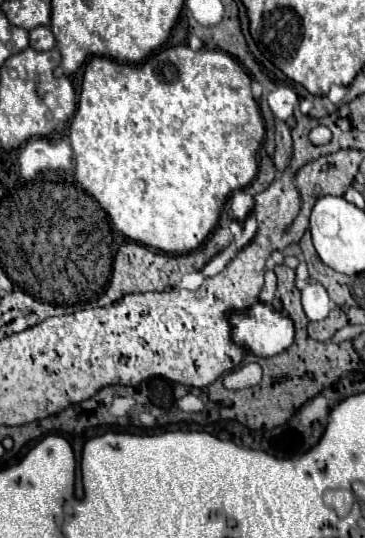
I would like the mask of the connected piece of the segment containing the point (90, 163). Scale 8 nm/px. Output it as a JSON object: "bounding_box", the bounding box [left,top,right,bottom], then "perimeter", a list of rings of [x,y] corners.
{"bounding_box":[69,44,265,254],"perimeter":[[[187,44],[163,48],[161,52],[147,58],[141,66],[117,62],[117,60],[103,58],[103,56],[91,58],[85,68],[85,74],[83,74],[77,112],[69,126],[69,138],[71,138],[71,146],[73,146],[73,154],[75,154],[77,182],[101,204],[101,208],[111,216],[111,220],[119,232],[123,232],[125,236],[129,236],[131,240],[135,240],[139,244],[145,244],[145,246],[151,246],[151,248],[157,248],[157,250],[169,252],[169,254],[187,254],[195,248],[199,248],[203,244],[203,240],[211,234],[211,230],[215,228],[215,224],[221,216],[221,210],[223,210],[227,198],[231,196],[231,192],[241,190],[251,184],[251,180],[257,174],[257,150],[261,146],[263,136],[265,136],[263,116],[251,94],[251,78],[247,76],[243,66],[231,54],[227,54],[223,50],[209,50],[209,48],[191,50]]]}

